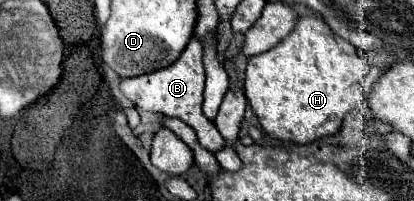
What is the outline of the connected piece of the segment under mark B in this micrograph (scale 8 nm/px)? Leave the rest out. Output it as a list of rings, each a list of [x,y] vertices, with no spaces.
[[[193,36],[177,62],[173,62],[167,68],[155,70],[151,74],[121,78],[119,90],[125,98],[129,98],[141,110],[149,110],[149,112],[155,112],[155,114],[163,114],[163,116],[179,118],[179,120],[187,122],[195,130],[201,146],[207,148],[209,152],[217,152],[225,146],[225,140],[219,134],[214,122],[207,120],[205,114],[203,114],[203,86],[205,86],[203,52],[205,52],[205,46],[203,46],[201,38]]]

